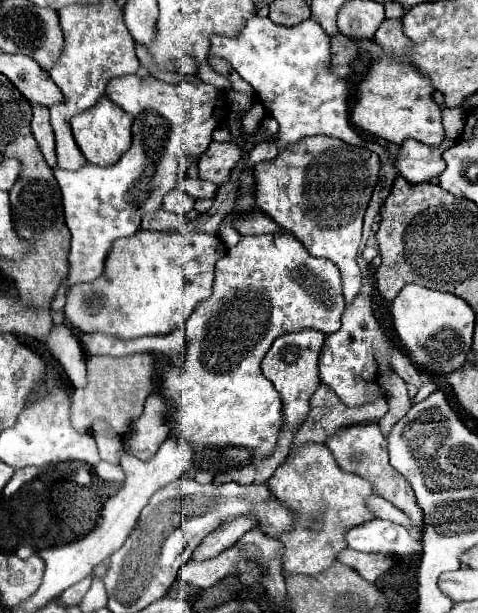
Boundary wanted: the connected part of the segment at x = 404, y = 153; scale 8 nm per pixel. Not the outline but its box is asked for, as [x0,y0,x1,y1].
[395,139,455,183]

